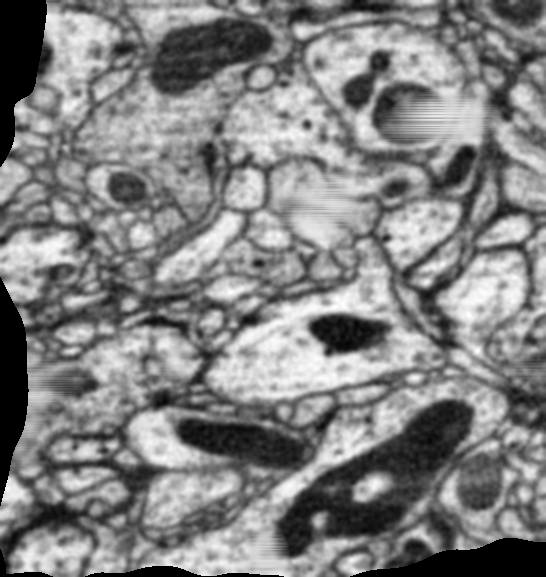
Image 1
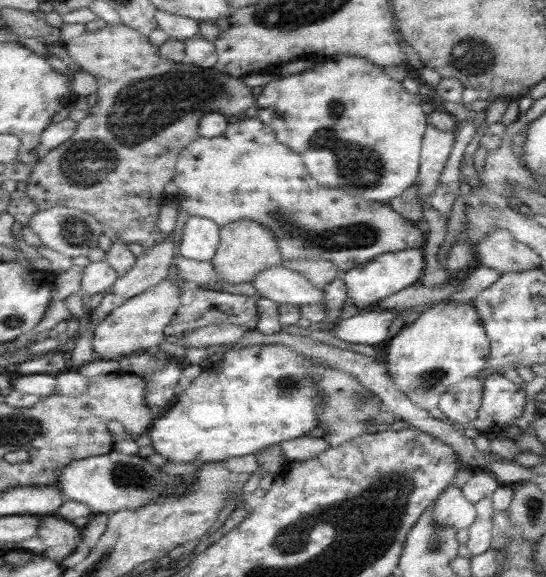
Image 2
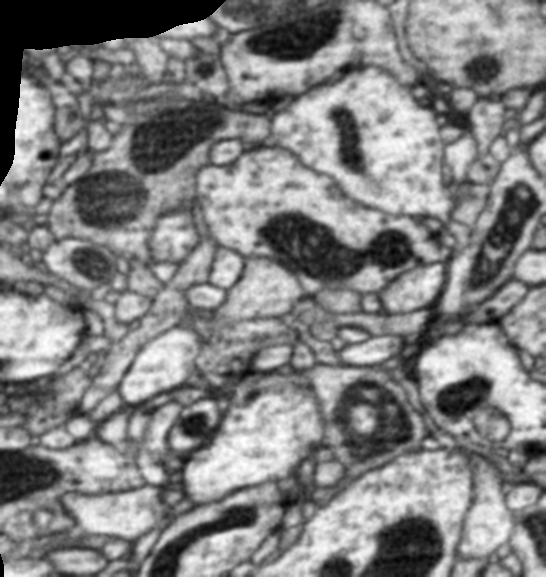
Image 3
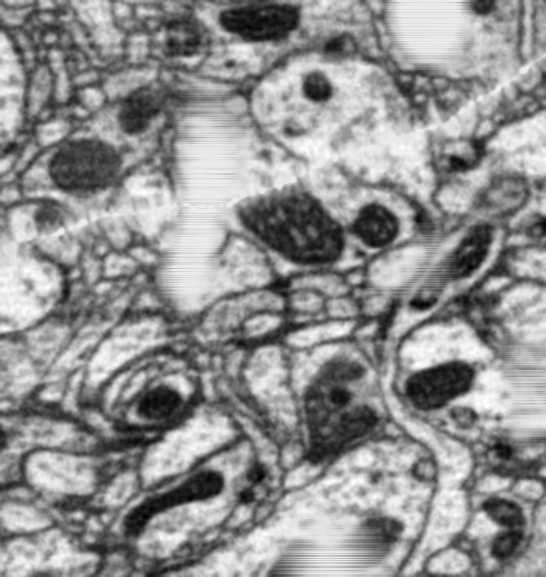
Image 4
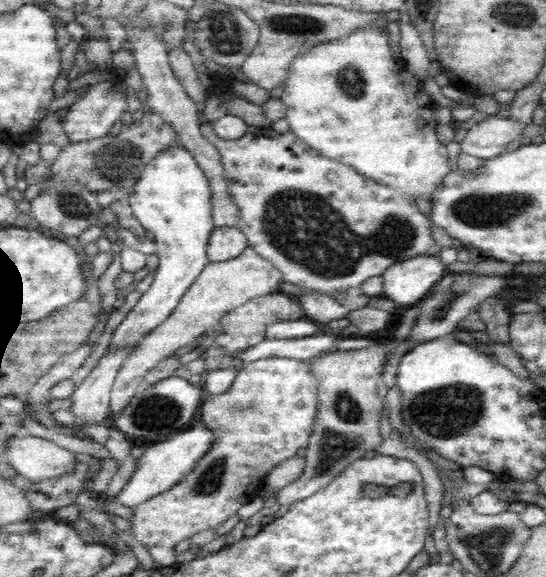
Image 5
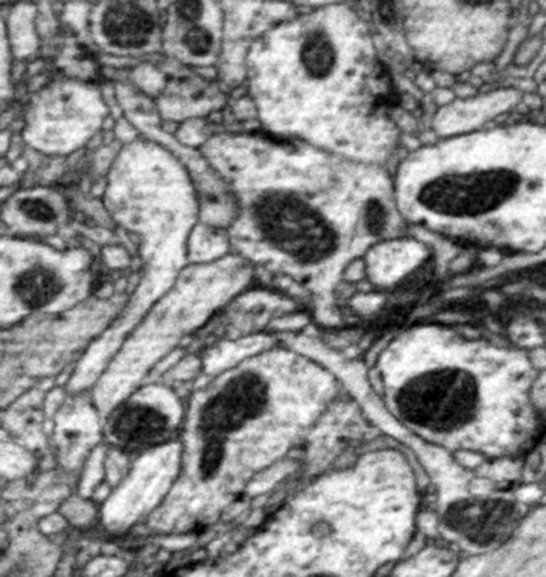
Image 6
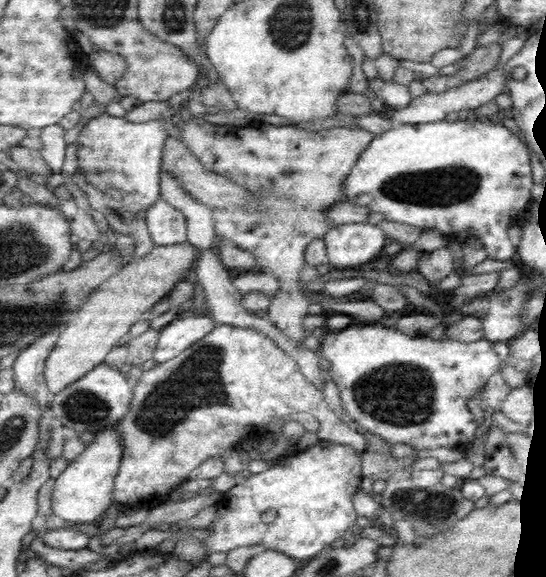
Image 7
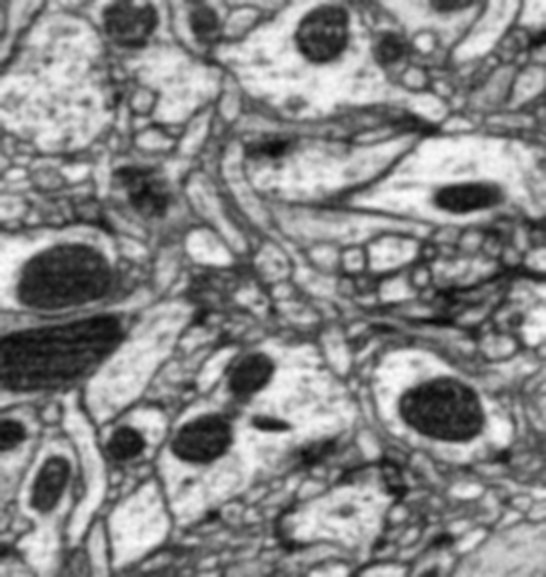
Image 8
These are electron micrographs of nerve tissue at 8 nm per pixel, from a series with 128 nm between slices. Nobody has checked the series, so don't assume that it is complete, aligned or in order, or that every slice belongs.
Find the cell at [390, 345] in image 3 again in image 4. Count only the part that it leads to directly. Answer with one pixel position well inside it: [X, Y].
[305, 338]

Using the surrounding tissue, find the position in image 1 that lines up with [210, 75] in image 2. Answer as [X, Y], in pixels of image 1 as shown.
[252, 26]

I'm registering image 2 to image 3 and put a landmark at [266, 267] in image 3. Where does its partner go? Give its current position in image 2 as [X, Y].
[241, 241]

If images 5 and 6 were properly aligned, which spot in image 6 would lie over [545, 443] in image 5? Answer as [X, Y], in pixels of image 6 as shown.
[535, 421]

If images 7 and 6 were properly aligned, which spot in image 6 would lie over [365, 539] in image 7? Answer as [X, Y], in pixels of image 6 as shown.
[418, 551]

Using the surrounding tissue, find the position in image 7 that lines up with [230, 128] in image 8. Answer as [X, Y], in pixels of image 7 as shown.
[197, 108]

